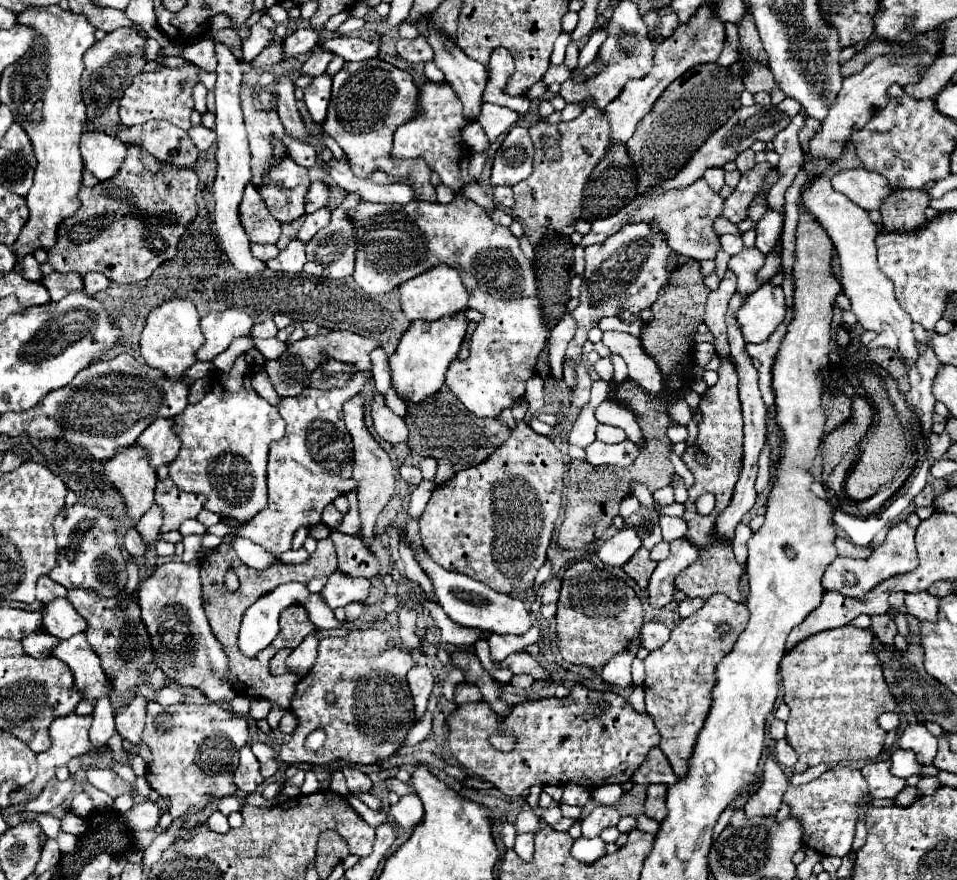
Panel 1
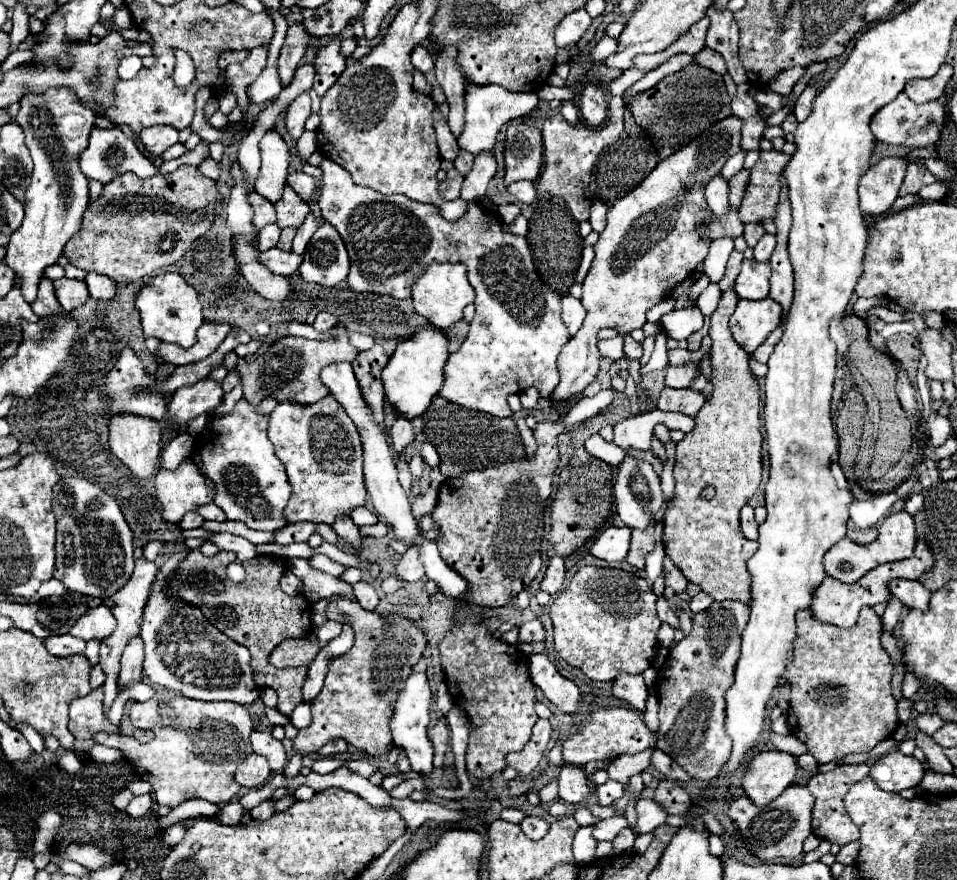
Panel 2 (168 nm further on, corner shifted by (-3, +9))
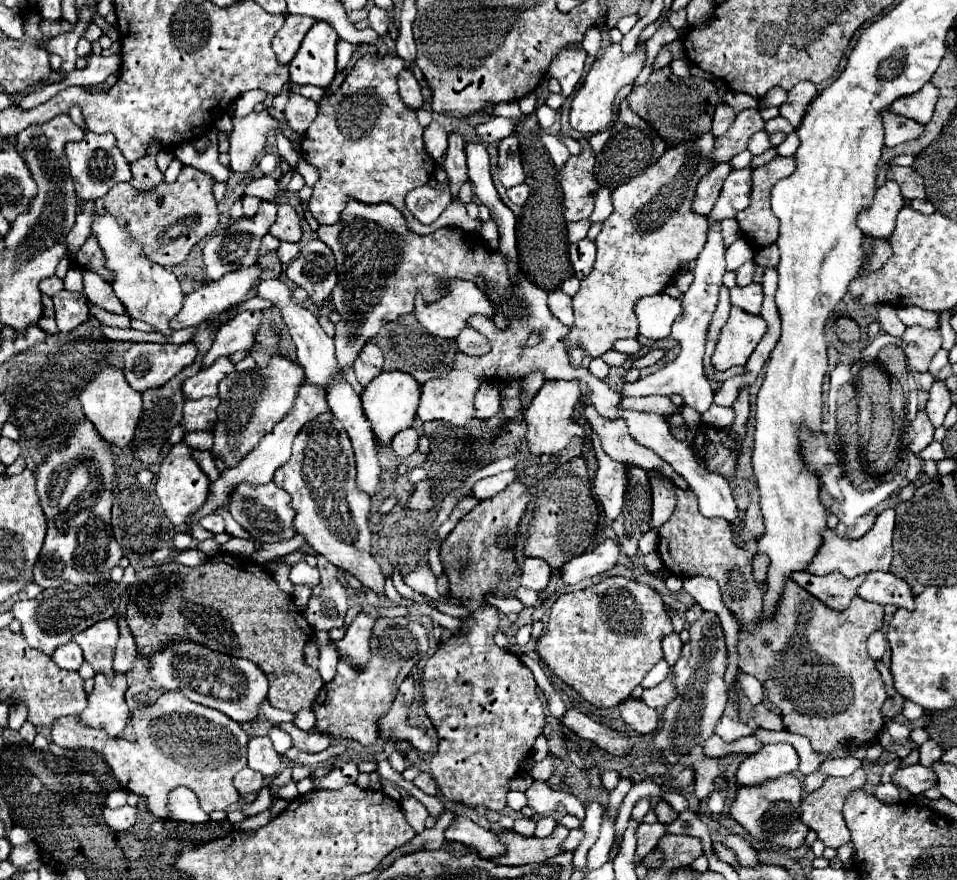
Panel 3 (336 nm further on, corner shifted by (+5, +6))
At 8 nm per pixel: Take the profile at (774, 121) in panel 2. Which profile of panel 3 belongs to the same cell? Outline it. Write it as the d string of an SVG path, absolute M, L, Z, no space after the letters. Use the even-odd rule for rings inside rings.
M720 163L716 165L708 175L704 175L698 183L698 189L696 189L696 197L694 197L694 203L692 203L692 209L700 215L708 215L720 195L720 189L722 189L722 183L724 179L728 177L728 173L732 171L730 163Z

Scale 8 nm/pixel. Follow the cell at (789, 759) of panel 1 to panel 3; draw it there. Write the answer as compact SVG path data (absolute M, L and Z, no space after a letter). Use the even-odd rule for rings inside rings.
M848 755L848 757L840 757L840 759L826 759L816 771L820 773L828 773L828 775L852 775L856 767L860 767L862 761Z

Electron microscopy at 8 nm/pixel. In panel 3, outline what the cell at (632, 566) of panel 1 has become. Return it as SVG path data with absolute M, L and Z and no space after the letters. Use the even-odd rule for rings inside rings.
M630 467L630 485L626 491L626 503L624 503L624 511L620 517L616 517L614 521L614 533L618 535L620 541L620 551L626 557L634 557L638 553L638 541L640 537L650 529L648 521L652 519L652 489L648 483L648 477L644 473L644 469L640 467Z

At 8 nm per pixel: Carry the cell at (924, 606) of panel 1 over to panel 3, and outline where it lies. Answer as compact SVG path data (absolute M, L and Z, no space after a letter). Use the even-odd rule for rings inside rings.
M884 571L868 573L866 581L858 589L858 595L864 601L874 601L878 605L896 605L908 611L914 609L912 589L908 589L908 583L900 581L892 573L884 573Z

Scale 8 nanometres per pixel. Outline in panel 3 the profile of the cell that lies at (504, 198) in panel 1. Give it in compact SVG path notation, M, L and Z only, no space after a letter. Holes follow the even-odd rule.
M522 183L522 185L510 187L510 189L508 189L508 197L510 197L512 203L516 203L516 205L524 205L526 199L528 199L528 185Z

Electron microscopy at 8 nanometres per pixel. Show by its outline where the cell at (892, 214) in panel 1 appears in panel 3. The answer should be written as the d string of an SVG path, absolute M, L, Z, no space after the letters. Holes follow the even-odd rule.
M892 167L886 175L888 179L894 179L900 189L902 189L902 197L904 199L924 199L926 193L924 193L924 181L922 177L912 169L912 167Z

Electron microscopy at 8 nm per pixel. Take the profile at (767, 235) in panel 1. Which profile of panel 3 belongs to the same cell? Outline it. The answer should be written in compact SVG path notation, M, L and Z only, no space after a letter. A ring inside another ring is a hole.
M754 259L746 261L746 263L736 271L736 281L738 281L738 285L748 285L748 283L752 283L754 271L756 271L756 261L754 261Z

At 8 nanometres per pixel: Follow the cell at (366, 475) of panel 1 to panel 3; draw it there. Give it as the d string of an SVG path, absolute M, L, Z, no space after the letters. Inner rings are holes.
M366 345L360 355L356 357L354 361L354 371L356 371L356 377L358 377L358 383L362 387L366 387L380 371L382 371L382 349L378 345Z

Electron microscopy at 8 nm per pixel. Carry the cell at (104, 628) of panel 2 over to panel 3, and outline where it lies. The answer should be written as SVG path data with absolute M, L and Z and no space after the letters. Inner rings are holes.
M114 619L98 621L96 625L84 629L84 633L76 633L76 637L72 637L72 641L76 641L82 647L84 659L94 667L94 671L104 673L112 681L112 677L114 677L112 653L116 649L116 641L118 641L116 621Z

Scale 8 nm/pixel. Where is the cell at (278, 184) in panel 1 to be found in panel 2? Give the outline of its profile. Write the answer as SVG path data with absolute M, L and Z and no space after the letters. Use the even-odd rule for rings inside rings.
M284 188L282 200L276 202L276 224L280 228L298 228L308 216L308 212L310 206L294 190Z

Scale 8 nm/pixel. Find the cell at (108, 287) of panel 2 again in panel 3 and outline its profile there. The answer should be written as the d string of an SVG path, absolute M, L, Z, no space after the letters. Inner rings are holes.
M84 271L84 295L92 305L100 309L106 309L110 313L124 313L124 305L114 295L112 285L92 271Z

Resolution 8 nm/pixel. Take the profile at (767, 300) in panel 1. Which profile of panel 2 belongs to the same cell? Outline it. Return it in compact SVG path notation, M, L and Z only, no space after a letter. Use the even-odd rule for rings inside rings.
M764 298L762 302L738 300L736 312L730 318L730 332L734 340L752 354L772 330L780 324L780 306L772 302L772 298Z

